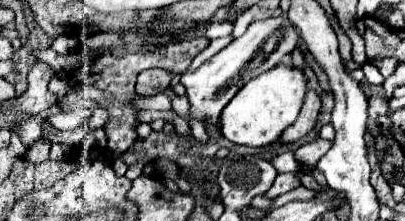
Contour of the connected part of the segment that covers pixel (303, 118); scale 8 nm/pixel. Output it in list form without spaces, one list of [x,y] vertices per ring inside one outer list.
[[[310,89],[306,93],[306,101],[304,101],[304,107],[302,107],[296,123],[290,125],[290,129],[286,129],[286,133],[282,133],[282,143],[294,143],[294,141],[302,139],[304,135],[308,135],[316,125],[320,107],[322,107],[320,95]]]

